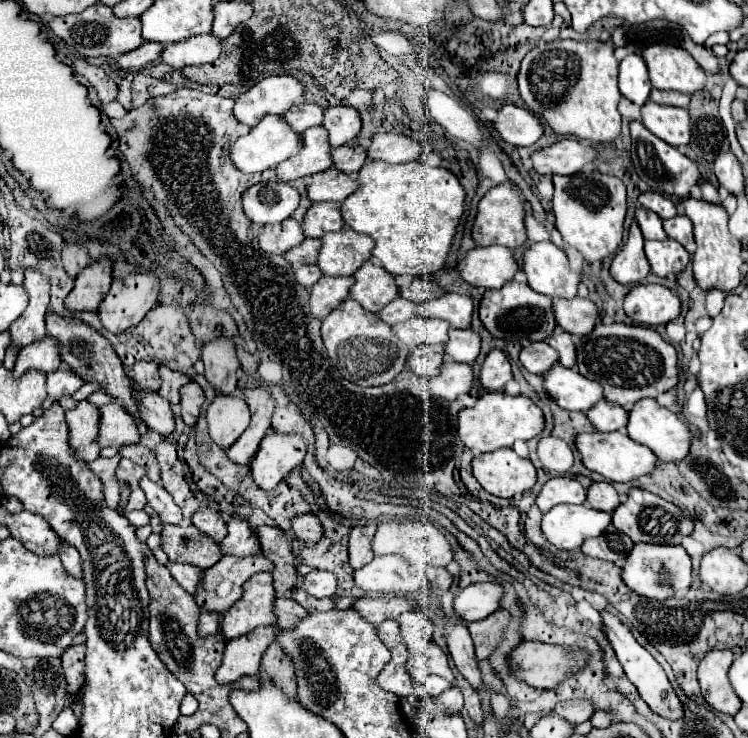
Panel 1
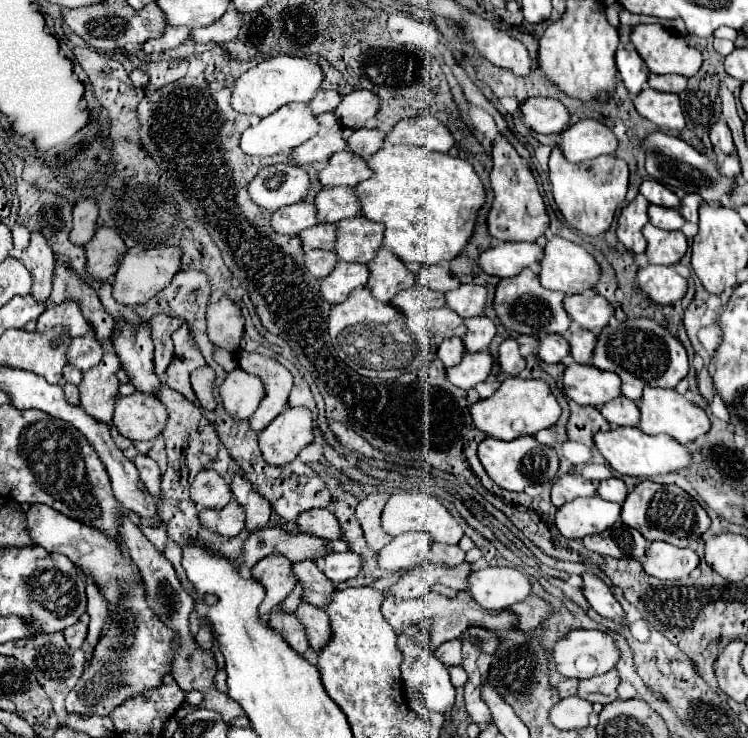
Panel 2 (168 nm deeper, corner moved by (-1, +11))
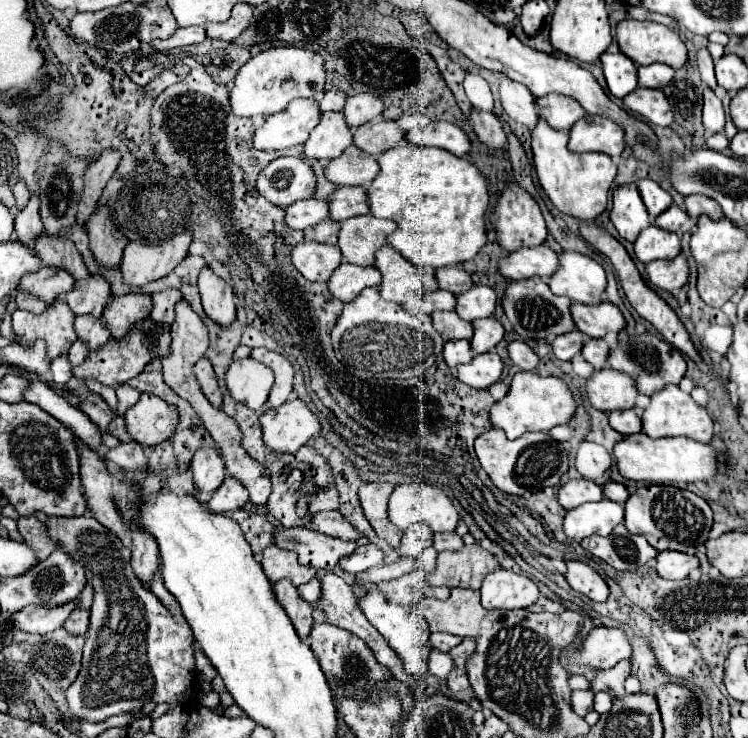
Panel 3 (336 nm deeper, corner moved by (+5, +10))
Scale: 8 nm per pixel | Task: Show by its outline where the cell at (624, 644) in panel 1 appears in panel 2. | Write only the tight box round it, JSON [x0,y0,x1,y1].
[581,572,625,626]

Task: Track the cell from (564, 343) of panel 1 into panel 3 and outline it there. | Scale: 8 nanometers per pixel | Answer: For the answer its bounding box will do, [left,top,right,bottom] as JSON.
[581,337,609,369]

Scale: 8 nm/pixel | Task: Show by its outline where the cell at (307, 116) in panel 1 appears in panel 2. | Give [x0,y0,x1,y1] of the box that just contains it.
[309,90,341,116]

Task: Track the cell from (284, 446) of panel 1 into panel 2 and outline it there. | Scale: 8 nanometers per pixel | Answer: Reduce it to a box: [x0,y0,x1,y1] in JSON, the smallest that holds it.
[259,406,313,464]

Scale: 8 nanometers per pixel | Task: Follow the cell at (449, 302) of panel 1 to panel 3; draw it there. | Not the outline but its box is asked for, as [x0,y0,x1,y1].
[455,285,497,321]

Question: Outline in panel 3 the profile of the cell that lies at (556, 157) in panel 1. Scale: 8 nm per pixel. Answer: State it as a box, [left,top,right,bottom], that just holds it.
[569,115,623,157]

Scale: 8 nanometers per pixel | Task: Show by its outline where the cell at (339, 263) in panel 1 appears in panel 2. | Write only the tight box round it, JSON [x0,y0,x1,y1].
[335,214,385,264]

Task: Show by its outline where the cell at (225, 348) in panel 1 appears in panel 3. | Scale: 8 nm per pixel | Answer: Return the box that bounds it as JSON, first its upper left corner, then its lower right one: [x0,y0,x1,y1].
[199,267,235,327]

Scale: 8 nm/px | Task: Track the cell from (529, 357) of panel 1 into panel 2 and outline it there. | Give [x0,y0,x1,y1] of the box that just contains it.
[539,334,569,362]

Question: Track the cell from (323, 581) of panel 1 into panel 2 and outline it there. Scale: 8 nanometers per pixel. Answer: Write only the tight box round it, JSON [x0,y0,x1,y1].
[321,550,363,584]

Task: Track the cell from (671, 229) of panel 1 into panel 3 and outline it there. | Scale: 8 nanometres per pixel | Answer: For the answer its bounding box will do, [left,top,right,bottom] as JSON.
[685,195,723,221]

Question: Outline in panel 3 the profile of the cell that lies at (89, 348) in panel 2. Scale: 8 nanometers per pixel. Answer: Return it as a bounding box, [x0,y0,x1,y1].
[75,315,109,351]

